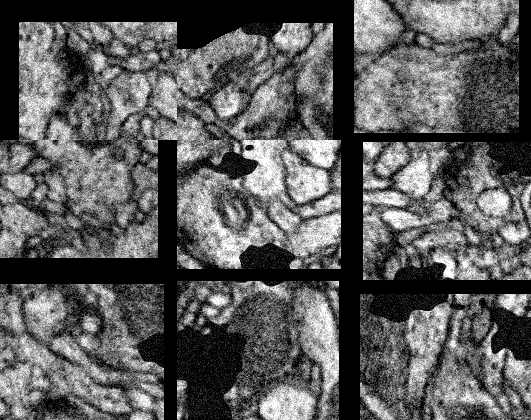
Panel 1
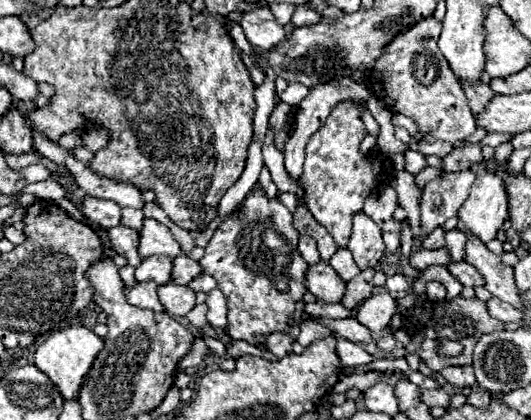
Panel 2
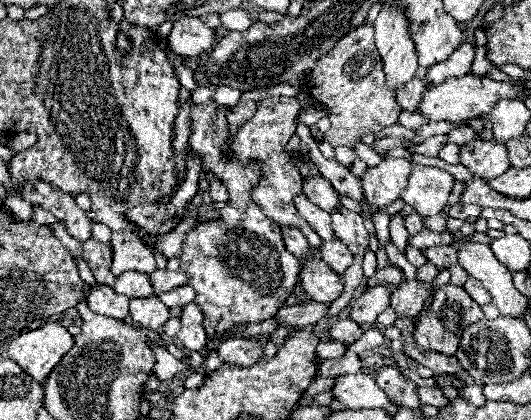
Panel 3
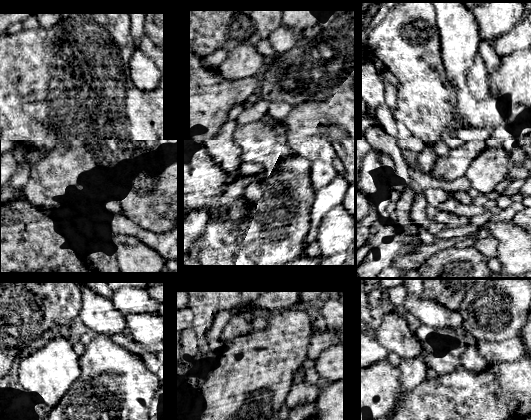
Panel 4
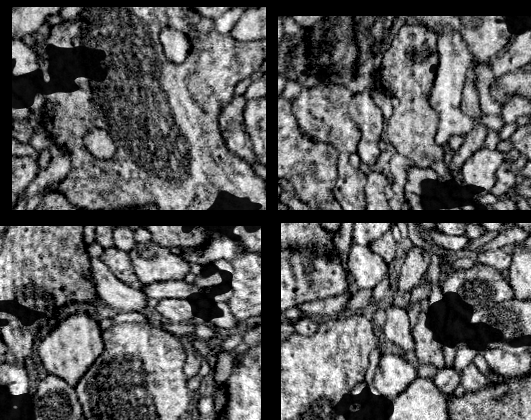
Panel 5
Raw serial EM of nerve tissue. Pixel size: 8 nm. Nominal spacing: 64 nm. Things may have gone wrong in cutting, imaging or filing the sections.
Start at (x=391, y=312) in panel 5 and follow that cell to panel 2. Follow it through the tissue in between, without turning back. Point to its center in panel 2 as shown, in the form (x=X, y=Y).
(x=353, y=331)

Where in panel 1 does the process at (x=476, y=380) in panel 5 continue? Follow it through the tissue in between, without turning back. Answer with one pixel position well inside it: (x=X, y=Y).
(x=485, y=257)

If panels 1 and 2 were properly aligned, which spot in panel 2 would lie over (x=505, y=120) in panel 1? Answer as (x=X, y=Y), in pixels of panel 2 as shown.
(x=161, y=85)

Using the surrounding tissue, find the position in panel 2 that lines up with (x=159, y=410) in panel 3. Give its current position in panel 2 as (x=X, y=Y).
(x=189, y=393)

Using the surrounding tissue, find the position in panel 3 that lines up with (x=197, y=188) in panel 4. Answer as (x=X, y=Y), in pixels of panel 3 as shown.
(x=165, y=189)

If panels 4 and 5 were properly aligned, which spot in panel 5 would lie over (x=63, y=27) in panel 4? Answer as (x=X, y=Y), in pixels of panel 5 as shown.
(x=93, y=20)

